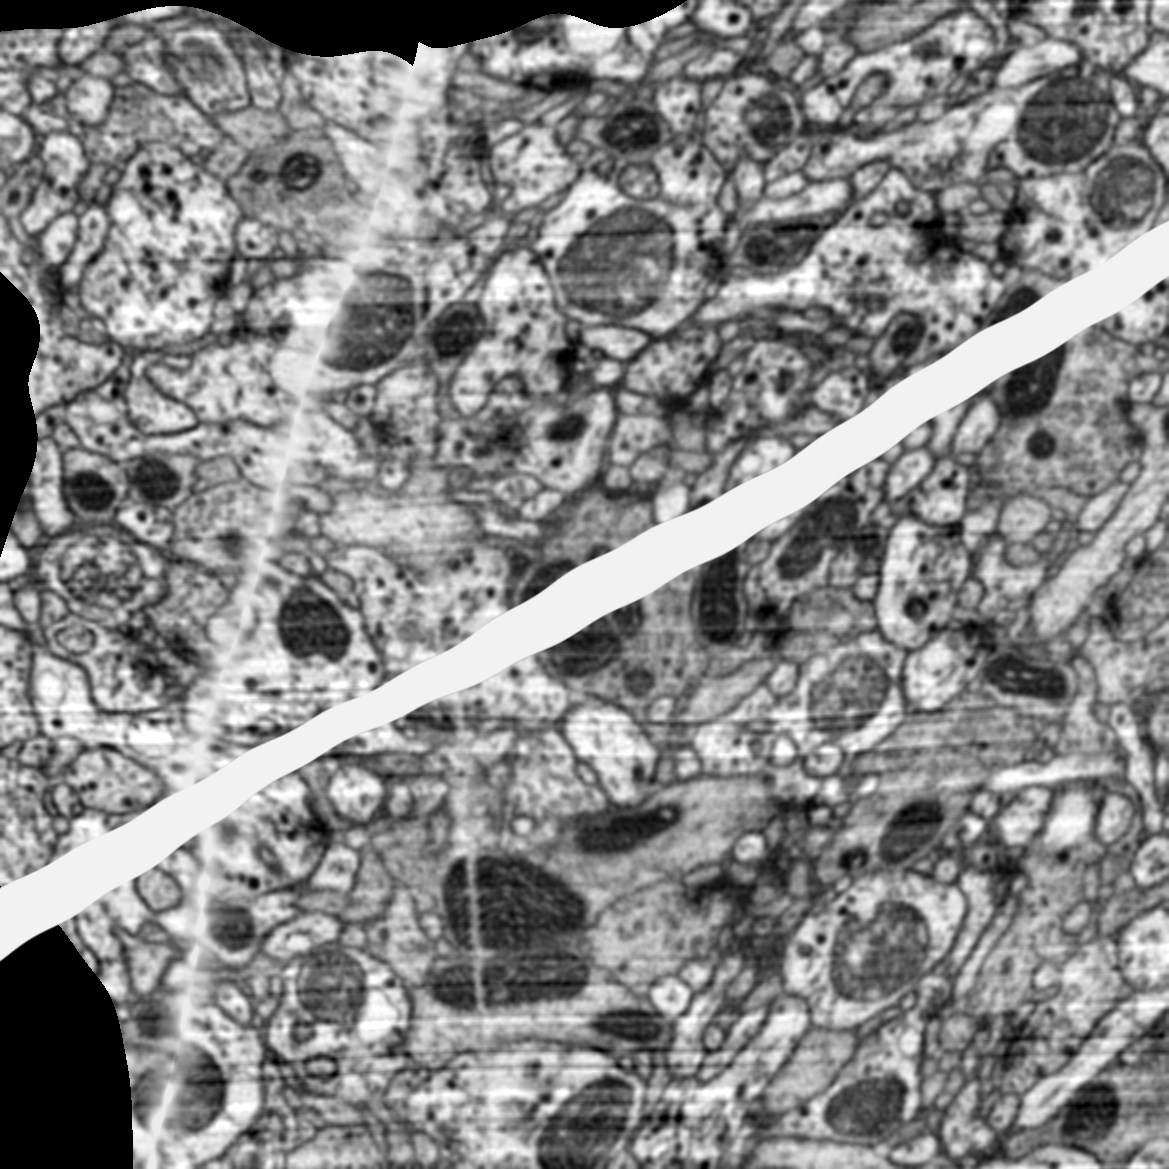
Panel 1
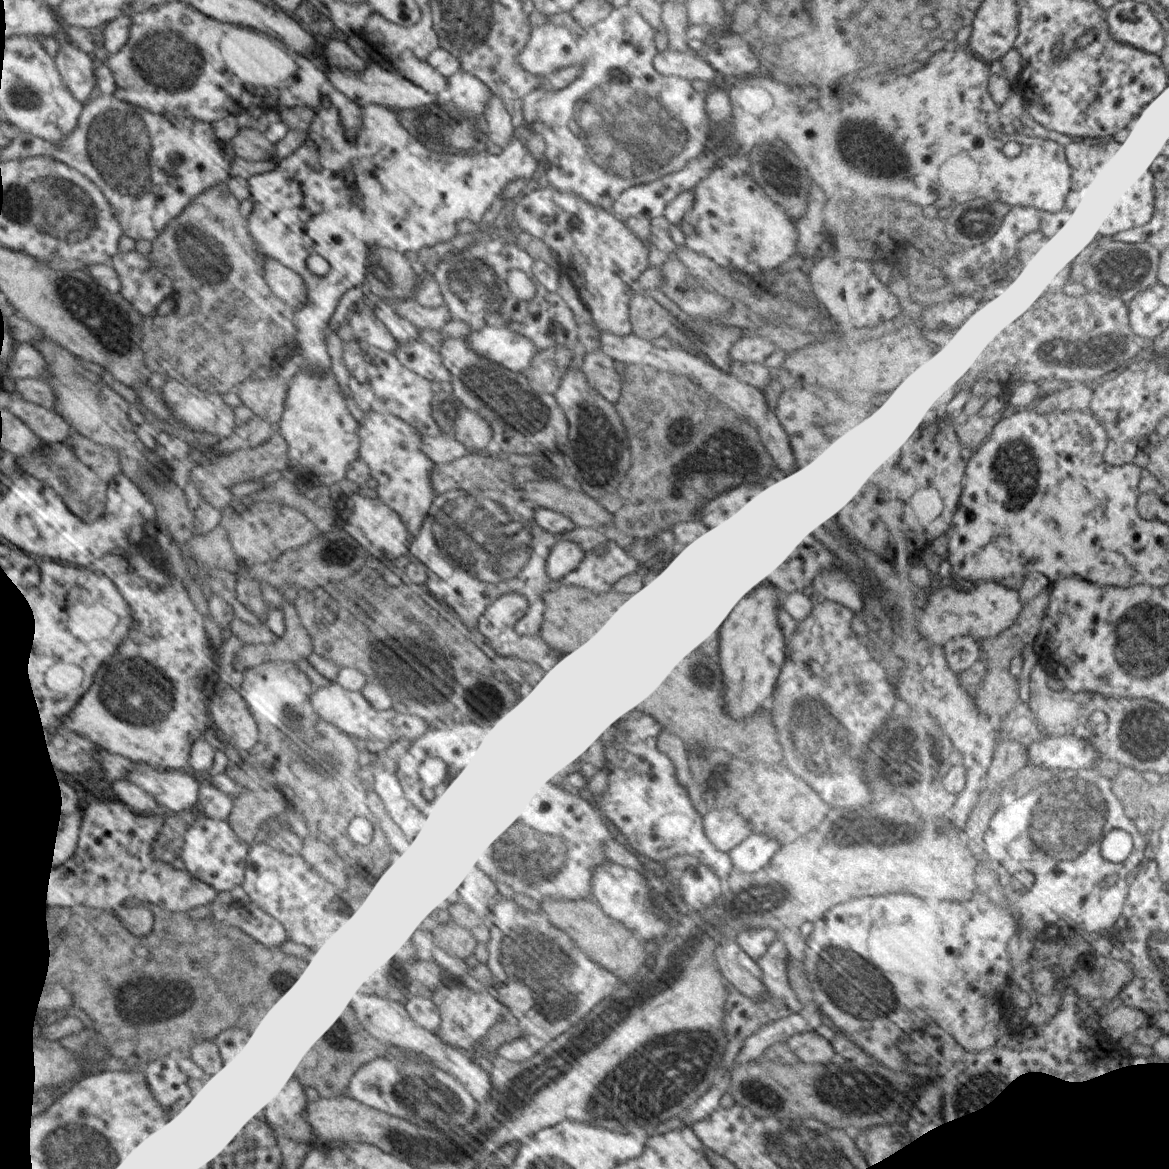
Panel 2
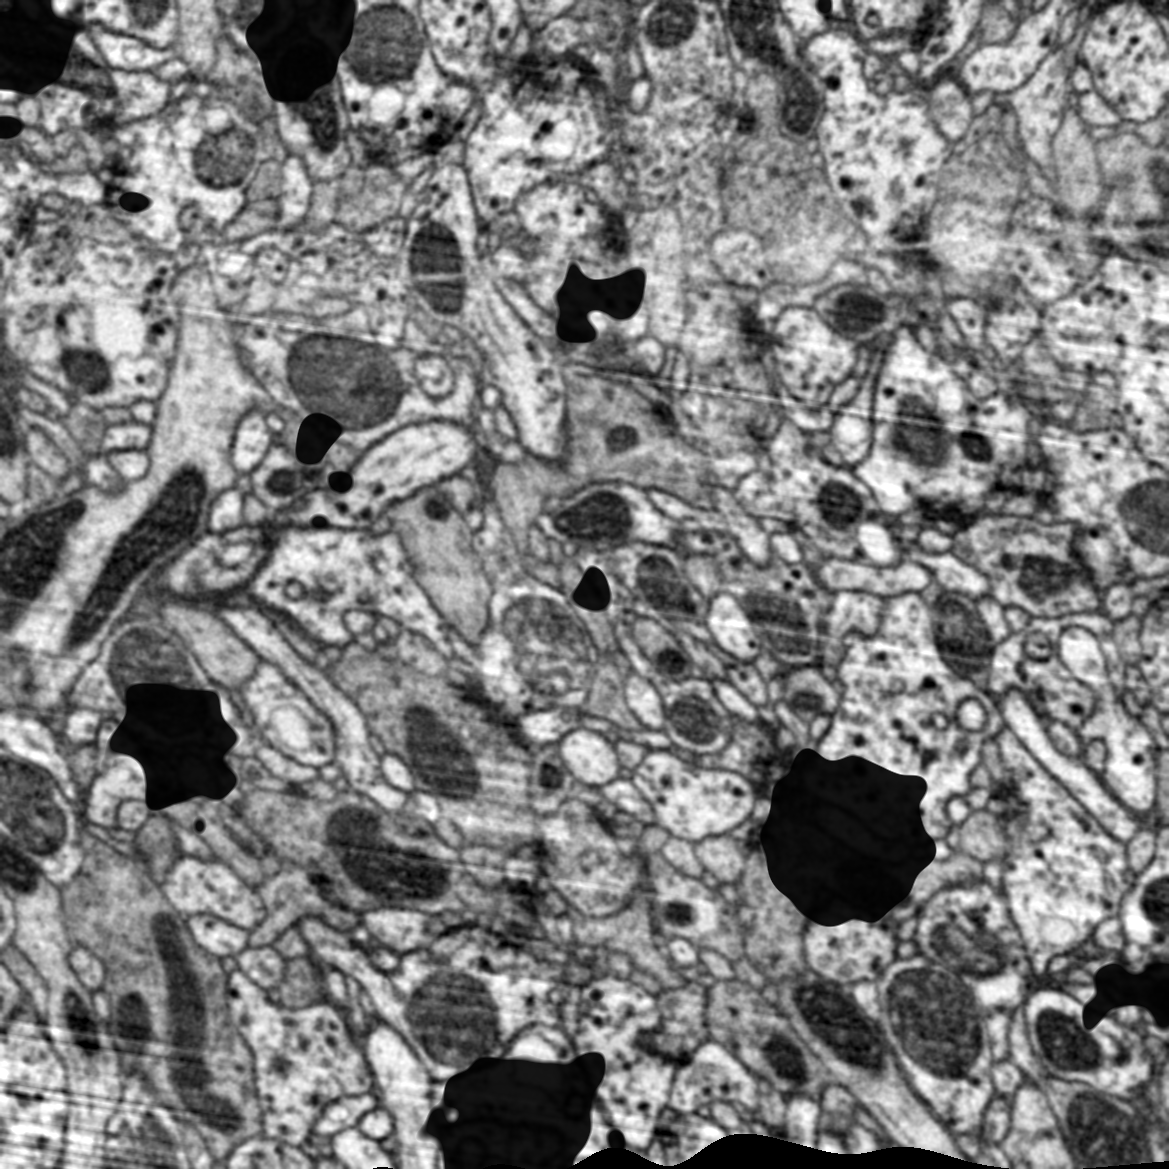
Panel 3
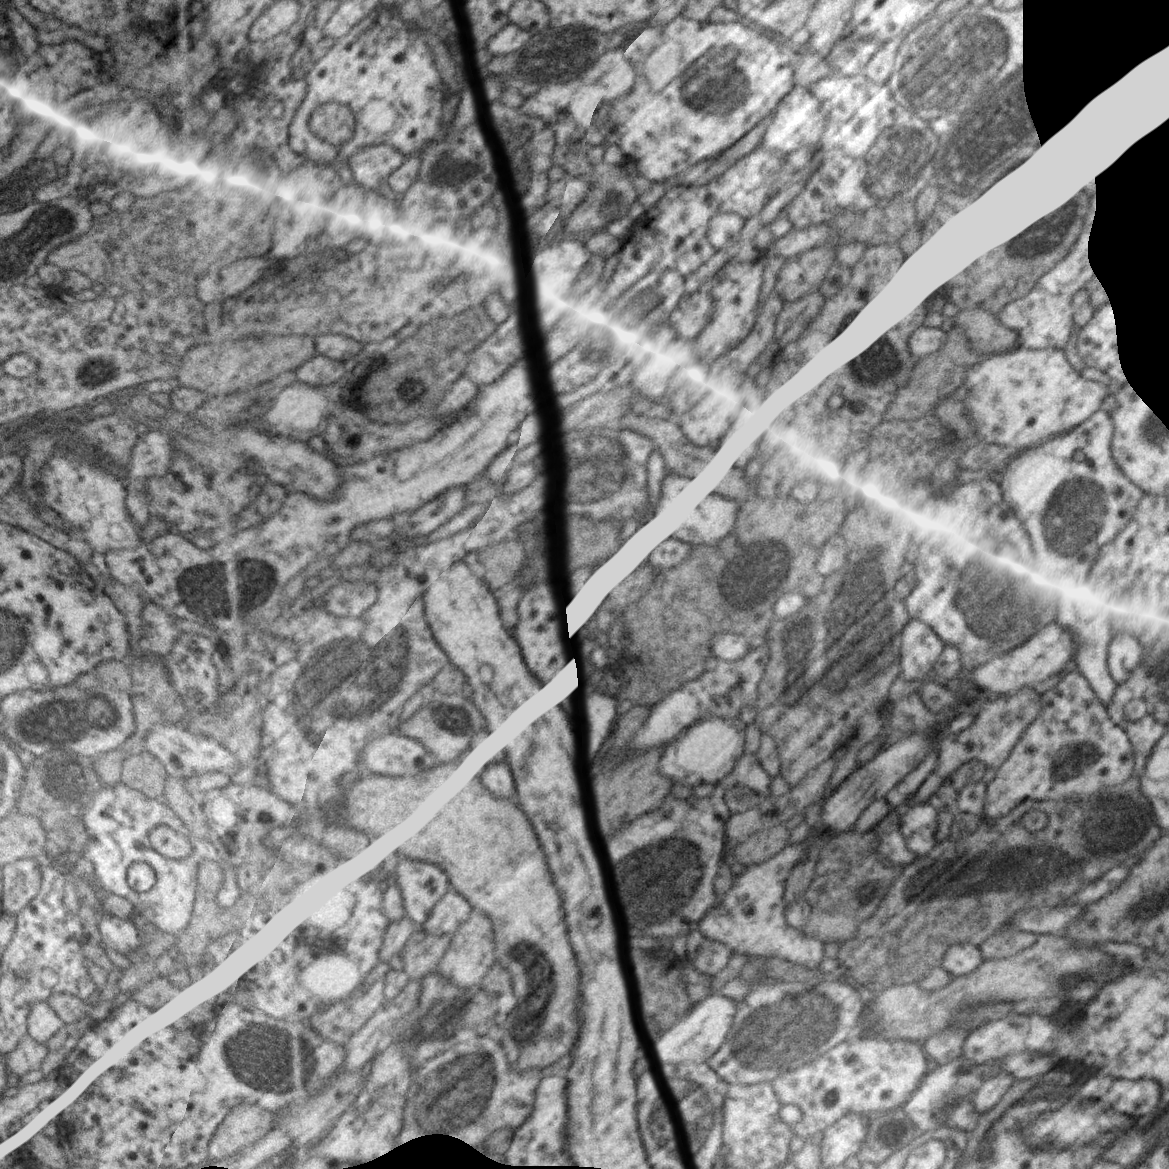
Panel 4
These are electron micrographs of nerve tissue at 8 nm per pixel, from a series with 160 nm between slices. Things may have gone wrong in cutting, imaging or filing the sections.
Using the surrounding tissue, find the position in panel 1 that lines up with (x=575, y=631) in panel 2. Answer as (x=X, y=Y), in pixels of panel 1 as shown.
(x=761, y=805)

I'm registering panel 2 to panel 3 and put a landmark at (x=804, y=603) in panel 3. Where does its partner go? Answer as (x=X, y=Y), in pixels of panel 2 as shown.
(x=493, y=275)

